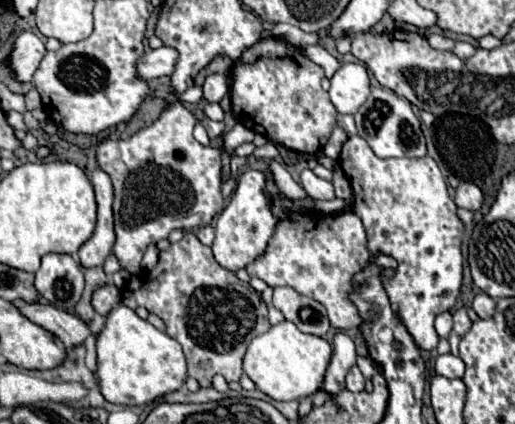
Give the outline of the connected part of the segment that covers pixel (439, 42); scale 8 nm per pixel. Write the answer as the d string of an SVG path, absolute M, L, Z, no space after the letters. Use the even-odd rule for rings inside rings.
M430 34L428 40L430 40L430 46L436 50L452 50L454 48L454 40L440 36L440 34Z

